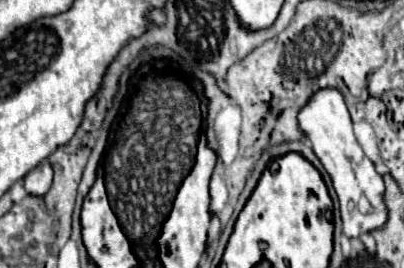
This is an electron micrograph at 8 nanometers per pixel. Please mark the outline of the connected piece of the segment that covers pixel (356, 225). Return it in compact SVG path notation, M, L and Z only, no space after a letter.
M336 88L316 90L308 98L308 102L300 108L298 124L304 130L312 150L316 152L316 156L332 176L334 190L340 200L344 234L358 236L360 230L368 232L380 228L388 218L388 210L384 206L384 182L382 176L376 172L374 162L364 154L362 146L354 136L352 120L342 94Z

